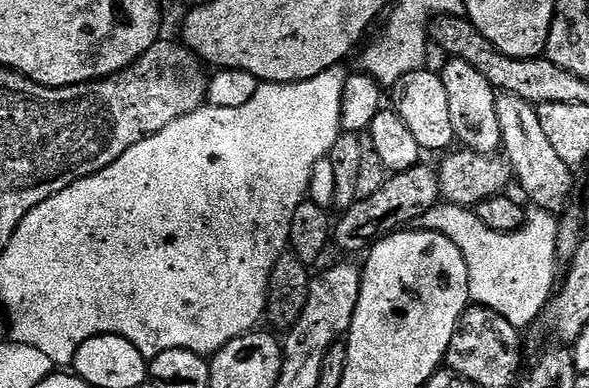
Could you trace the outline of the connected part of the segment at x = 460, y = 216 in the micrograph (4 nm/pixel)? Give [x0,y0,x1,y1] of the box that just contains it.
[415,200,559,328]

